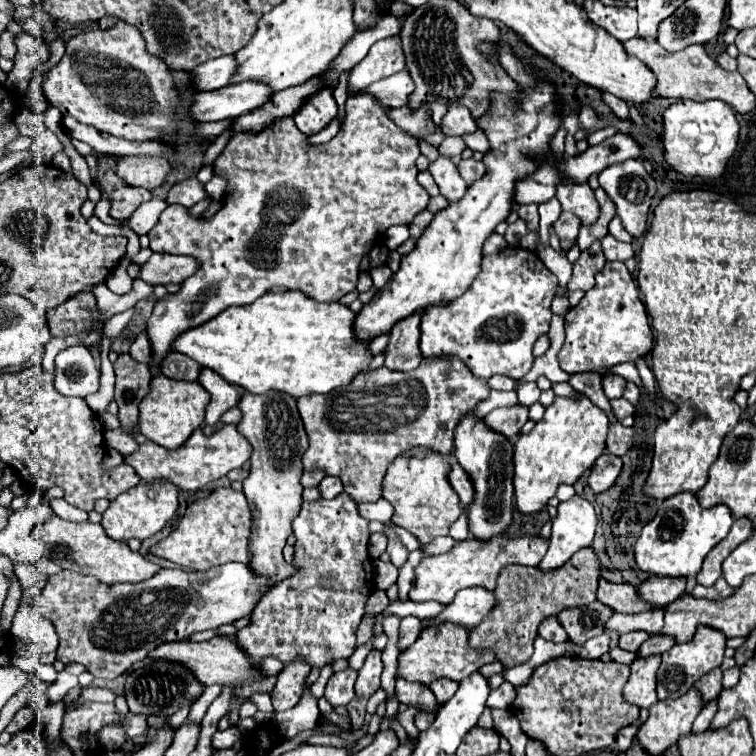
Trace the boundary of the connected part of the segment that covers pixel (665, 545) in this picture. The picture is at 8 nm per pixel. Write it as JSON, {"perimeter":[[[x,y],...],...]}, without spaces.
{"perimeter":[[[690,492],[676,494],[658,504],[658,512],[652,522],[642,528],[638,542],[634,546],[636,564],[640,570],[650,572],[654,576],[670,576],[670,578],[690,578],[696,576],[702,568],[706,554],[726,538],[734,518],[726,506],[702,508],[698,498]]]}

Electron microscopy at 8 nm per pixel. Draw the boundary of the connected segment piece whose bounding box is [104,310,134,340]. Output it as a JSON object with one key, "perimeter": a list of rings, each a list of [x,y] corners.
{"perimeter":[[[126,310],[126,312],[116,314],[114,318],[110,318],[110,320],[106,322],[106,326],[104,326],[104,334],[108,334],[110,340],[116,338],[116,336],[122,332],[122,328],[130,322],[132,316],[134,316],[134,310]]]}

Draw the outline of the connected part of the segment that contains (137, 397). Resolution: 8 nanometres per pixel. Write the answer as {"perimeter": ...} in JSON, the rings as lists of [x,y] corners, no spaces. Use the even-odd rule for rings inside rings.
{"perimeter":[[[120,354],[114,362],[116,372],[116,402],[122,428],[132,434],[132,426],[138,424],[138,404],[150,390],[152,374],[146,364],[136,362],[130,354]]]}

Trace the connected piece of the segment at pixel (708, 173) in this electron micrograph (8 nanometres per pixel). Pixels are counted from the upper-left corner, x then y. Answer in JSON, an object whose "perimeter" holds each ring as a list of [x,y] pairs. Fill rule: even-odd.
{"perimeter":[[[678,100],[662,114],[662,146],[664,160],[684,176],[700,176],[716,180],[724,174],[728,160],[738,144],[738,120],[730,106],[720,100],[694,102]]]}

